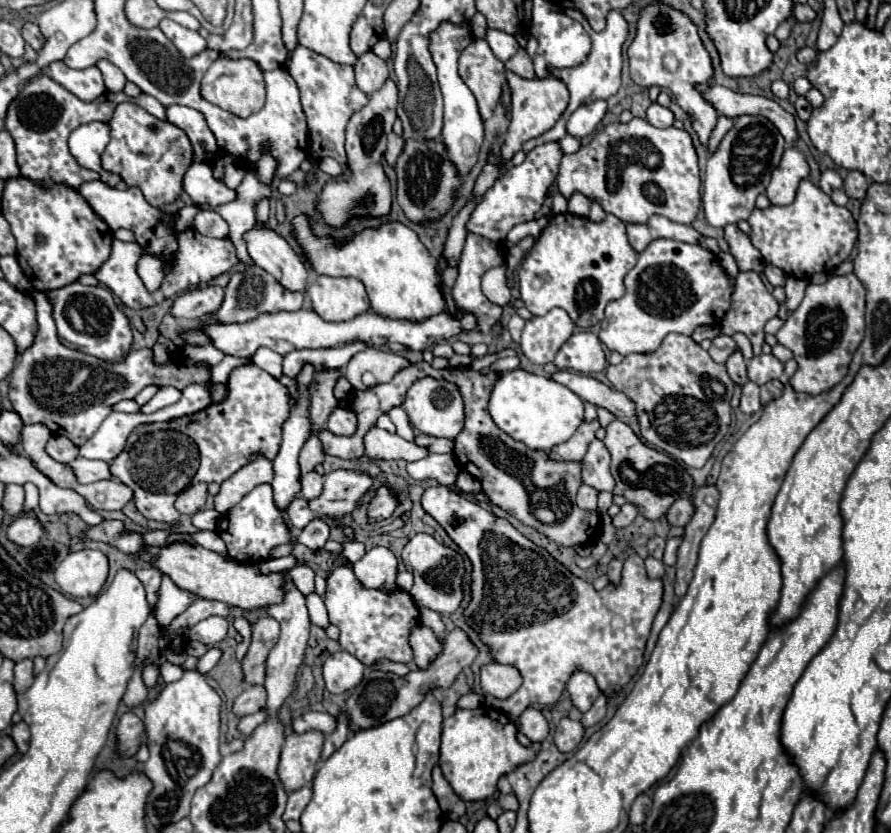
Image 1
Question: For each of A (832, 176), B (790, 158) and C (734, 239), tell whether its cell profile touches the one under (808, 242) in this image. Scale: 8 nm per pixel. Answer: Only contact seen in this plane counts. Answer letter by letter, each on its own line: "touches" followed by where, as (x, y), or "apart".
A: touches (823, 190)
B: touches (794, 197)
C: touches (757, 249)

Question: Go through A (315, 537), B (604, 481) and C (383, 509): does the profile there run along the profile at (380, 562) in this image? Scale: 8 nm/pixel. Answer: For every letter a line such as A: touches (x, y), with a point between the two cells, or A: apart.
A: apart
B: apart
C: apart

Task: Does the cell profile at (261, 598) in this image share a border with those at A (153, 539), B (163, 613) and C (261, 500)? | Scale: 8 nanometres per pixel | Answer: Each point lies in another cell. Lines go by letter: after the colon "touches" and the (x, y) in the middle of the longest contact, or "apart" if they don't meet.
A: touches (166, 539)
B: touches (179, 586)
C: touches (241, 562)

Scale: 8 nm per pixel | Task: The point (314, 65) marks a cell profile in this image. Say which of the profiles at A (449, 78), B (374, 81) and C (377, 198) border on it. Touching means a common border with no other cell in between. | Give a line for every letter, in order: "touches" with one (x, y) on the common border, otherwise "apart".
A: apart
B: touches (357, 84)
C: touches (345, 130)

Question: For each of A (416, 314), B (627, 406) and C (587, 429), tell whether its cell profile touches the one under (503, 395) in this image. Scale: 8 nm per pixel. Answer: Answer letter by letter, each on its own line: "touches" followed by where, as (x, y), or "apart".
A: apart
B: touches (568, 388)
C: touches (569, 438)

